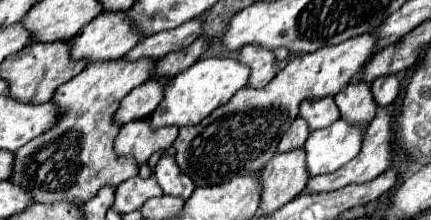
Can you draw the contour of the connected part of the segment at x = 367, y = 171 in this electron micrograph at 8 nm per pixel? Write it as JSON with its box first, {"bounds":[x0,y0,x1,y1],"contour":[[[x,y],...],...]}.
{"bounds":[304,109,394,193],"contour":[[[378,109],[374,121],[366,129],[366,137],[362,141],[360,153],[334,173],[328,173],[328,175],[322,175],[322,177],[310,177],[304,191],[306,193],[330,193],[330,191],[338,191],[338,189],[352,185],[352,183],[368,183],[368,181],[376,179],[378,175],[382,175],[392,163],[392,151],[390,151],[390,139],[394,139],[392,119],[394,119],[394,115],[392,115],[390,109]]]}

